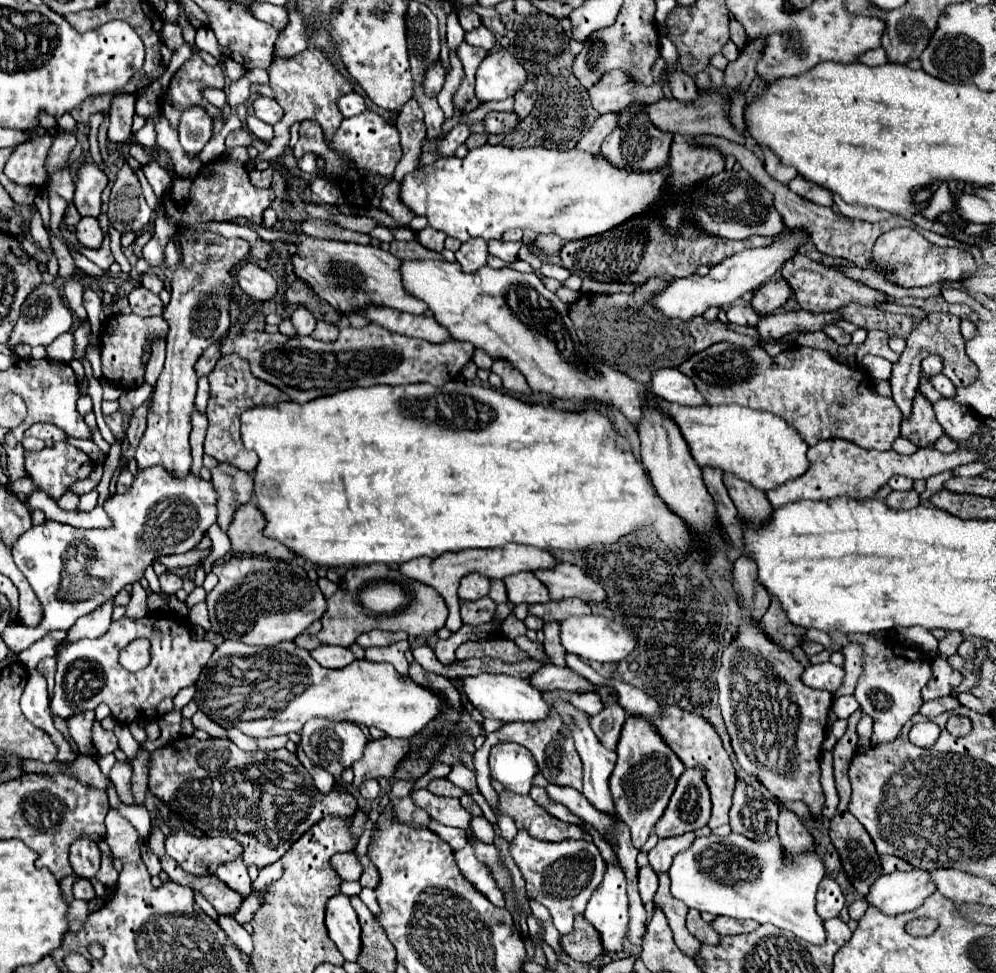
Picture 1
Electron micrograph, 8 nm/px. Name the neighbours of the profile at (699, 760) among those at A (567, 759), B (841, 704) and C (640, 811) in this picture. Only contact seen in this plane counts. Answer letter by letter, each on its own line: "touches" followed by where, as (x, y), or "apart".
A: apart
B: apart
C: touches (666, 743)

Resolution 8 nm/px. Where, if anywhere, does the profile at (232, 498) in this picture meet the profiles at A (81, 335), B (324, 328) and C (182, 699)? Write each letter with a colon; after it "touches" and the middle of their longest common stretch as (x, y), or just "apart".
A: apart
B: apart
C: apart

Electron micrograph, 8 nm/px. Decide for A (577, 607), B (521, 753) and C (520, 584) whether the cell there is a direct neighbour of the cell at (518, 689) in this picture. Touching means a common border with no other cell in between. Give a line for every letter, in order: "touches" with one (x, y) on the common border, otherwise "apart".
A: apart
B: apart
C: apart

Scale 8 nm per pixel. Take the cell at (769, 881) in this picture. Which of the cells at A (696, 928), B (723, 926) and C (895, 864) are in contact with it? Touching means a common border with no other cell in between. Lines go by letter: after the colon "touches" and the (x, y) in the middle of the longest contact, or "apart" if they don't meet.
A: touches (695, 909)
B: touches (740, 919)
C: apart

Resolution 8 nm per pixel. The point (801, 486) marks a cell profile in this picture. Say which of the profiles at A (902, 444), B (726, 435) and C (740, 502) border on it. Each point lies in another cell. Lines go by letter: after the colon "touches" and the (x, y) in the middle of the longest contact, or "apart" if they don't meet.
A: touches (902, 454)
B: touches (796, 477)
C: touches (768, 500)

